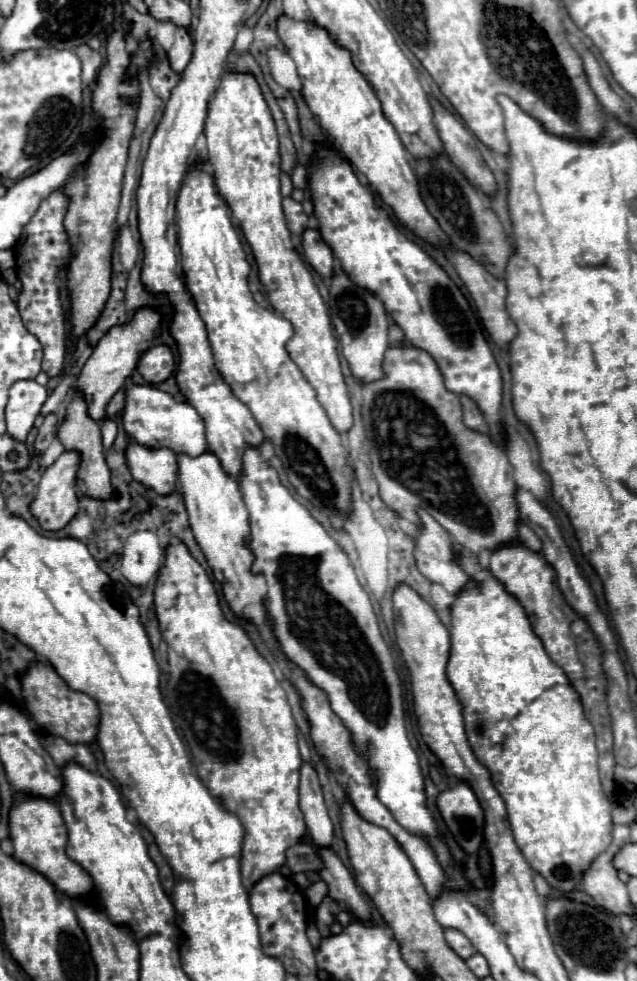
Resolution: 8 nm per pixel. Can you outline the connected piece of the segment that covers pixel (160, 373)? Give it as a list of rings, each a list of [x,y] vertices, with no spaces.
[[[162,343],[150,347],[142,355],[142,359],[138,361],[138,371],[140,371],[140,375],[148,383],[162,383],[162,381],[166,381],[172,375],[174,367],[176,367],[176,363],[174,363],[172,349],[162,345]]]

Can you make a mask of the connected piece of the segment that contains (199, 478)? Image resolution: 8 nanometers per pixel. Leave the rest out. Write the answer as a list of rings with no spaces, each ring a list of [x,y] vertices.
[[[206,451],[200,457],[178,455],[178,485],[186,503],[194,537],[206,557],[208,567],[212,569],[214,579],[222,587],[222,595],[230,611],[256,627],[270,625],[270,617],[264,609],[264,597],[268,593],[266,581],[260,577],[260,573],[252,573],[254,557],[248,549],[250,521],[238,483],[224,473],[218,457]]]

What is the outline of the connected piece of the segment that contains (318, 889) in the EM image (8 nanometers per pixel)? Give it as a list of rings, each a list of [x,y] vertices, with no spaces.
[[[320,879],[320,881],[316,881],[314,885],[310,885],[304,893],[306,893],[308,903],[310,903],[312,907],[316,907],[316,905],[320,905],[320,903],[322,903],[322,899],[326,897],[326,893],[328,893],[328,885]]]

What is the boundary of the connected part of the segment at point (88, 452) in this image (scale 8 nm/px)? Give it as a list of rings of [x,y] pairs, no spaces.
[[[74,393],[68,407],[66,407],[66,415],[64,421],[58,427],[58,439],[66,449],[76,449],[82,453],[82,463],[78,469],[78,491],[84,497],[92,497],[92,499],[108,499],[112,497],[112,485],[110,485],[110,469],[106,465],[104,453],[102,453],[102,437],[100,437],[100,425],[96,421],[92,421],[86,413],[86,401],[82,395]]]

